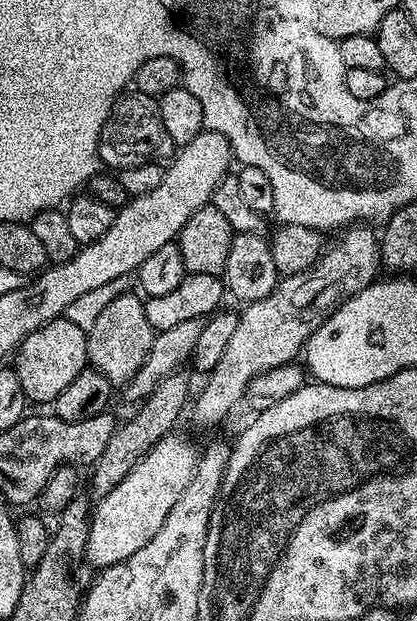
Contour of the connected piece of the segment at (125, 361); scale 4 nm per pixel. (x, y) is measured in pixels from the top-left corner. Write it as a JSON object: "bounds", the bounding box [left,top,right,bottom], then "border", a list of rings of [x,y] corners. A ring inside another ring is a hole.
{"bounds":[86,293,154,387],"border":[[[139,293],[120,294],[106,305],[106,308],[99,313],[94,326],[86,331],[88,366],[102,372],[102,376],[106,376],[106,380],[110,380],[113,387],[123,387],[125,382],[132,379],[134,372],[138,372],[142,360],[146,360],[152,347],[154,331],[150,320],[146,320],[144,304],[145,299]]]}

